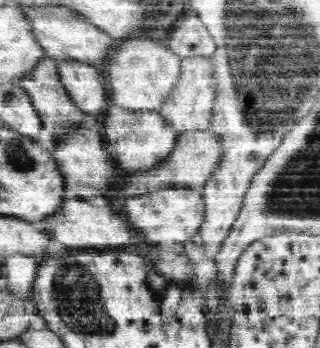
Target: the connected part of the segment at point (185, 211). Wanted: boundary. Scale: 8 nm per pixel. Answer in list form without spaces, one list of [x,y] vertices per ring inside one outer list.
[[[186,186],[159,187],[141,194],[124,198],[120,202],[133,228],[139,230],[150,243],[161,251],[175,252],[176,243],[185,243],[200,232],[205,220],[205,195],[203,188],[192,189]]]

